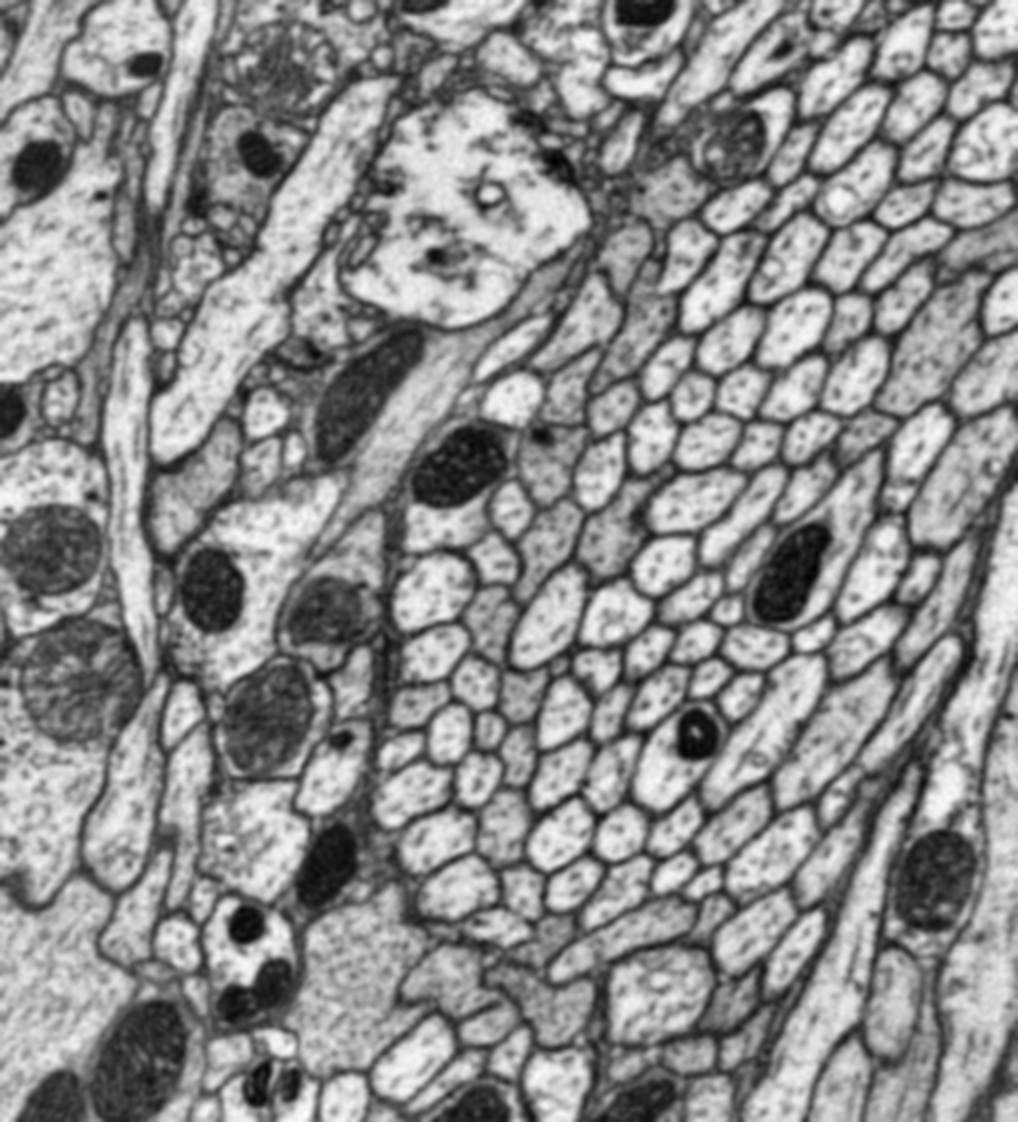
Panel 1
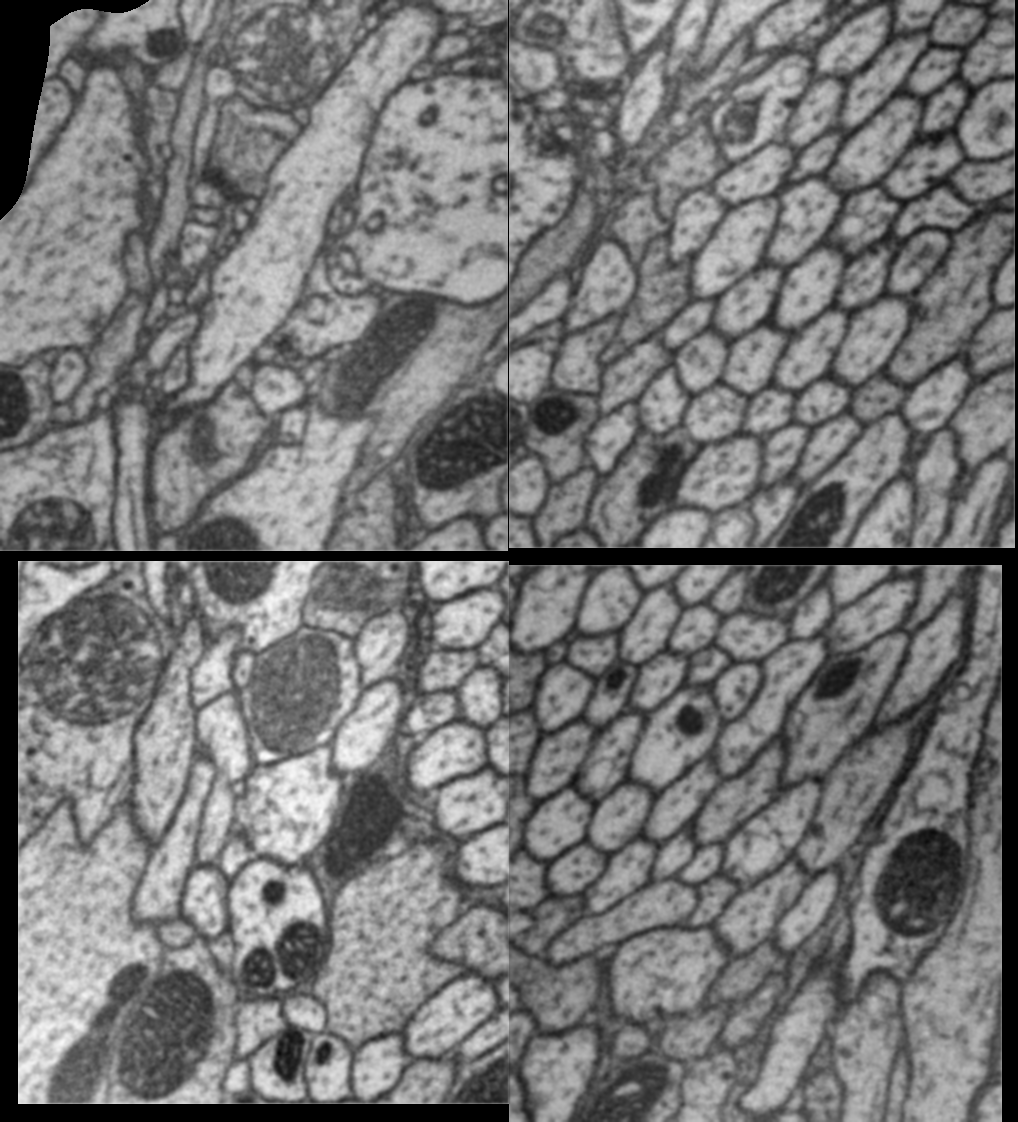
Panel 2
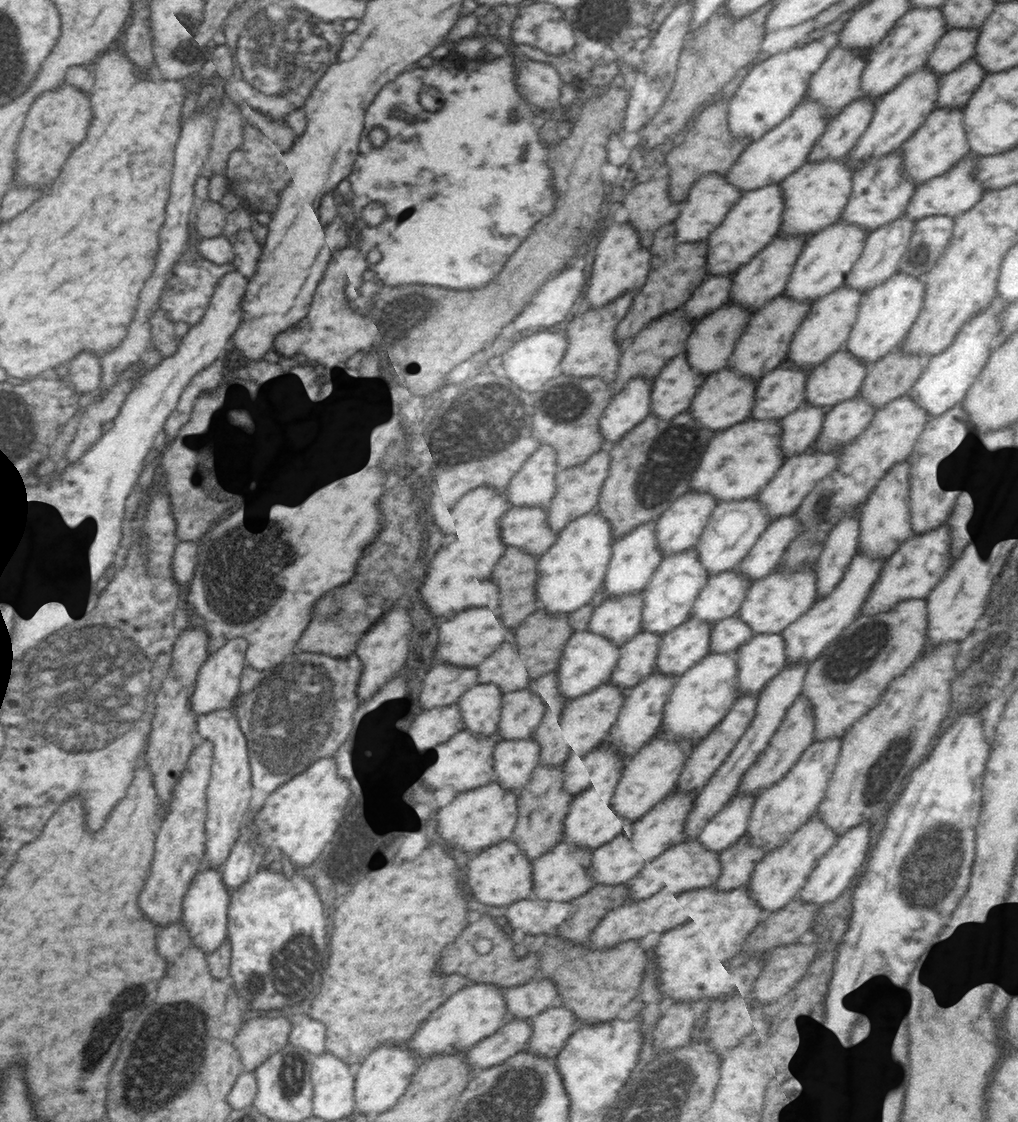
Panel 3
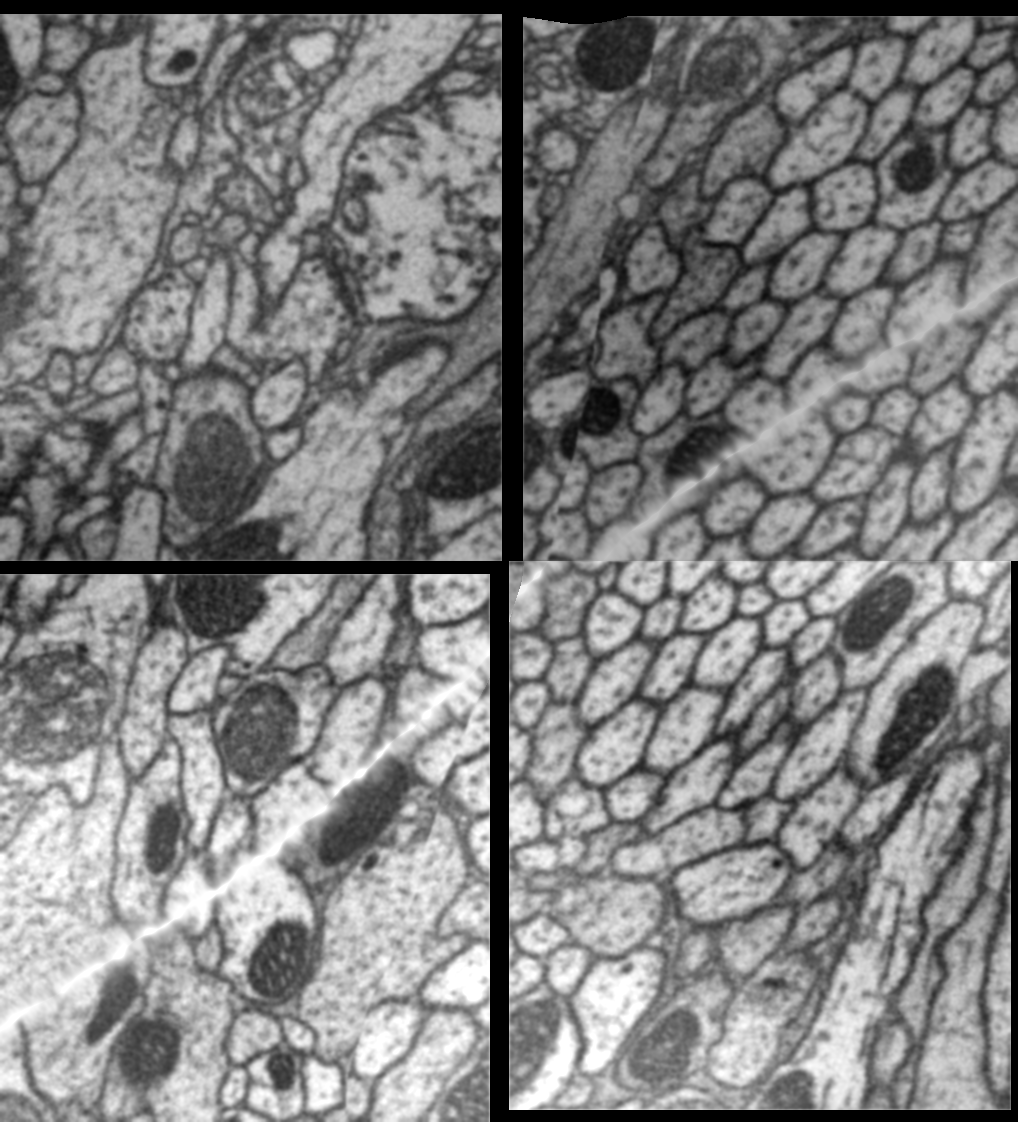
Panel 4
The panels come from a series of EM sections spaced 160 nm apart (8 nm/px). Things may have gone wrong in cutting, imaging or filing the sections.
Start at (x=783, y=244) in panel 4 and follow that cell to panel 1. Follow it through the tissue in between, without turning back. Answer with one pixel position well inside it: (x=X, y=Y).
(x=721, y=290)

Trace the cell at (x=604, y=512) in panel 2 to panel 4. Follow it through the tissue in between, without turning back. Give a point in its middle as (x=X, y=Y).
(x=690, y=464)

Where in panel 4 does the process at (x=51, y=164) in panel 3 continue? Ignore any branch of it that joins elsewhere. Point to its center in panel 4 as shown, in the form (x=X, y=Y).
(x=41, y=131)

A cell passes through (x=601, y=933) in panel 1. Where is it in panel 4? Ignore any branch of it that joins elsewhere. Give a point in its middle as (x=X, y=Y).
(x=708, y=831)

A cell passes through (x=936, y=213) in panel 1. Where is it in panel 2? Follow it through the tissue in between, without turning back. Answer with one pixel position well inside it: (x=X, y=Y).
(x=980, y=181)

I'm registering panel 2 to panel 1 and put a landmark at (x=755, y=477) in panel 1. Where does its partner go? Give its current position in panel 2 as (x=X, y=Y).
(x=752, y=464)

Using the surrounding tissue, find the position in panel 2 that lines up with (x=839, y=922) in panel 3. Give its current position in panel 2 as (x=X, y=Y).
(x=829, y=938)

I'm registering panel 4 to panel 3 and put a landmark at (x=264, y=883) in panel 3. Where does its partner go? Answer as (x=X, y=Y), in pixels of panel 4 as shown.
(x=238, y=891)

